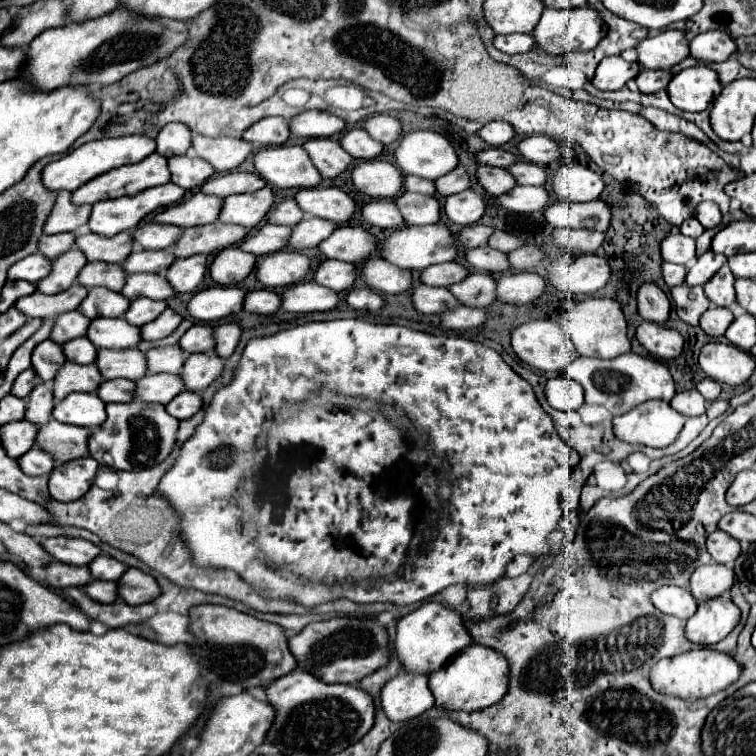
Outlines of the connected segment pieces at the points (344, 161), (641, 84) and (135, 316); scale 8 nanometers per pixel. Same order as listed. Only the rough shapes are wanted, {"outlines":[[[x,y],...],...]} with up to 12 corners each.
{"outlines":[[[334,138],[304,148],[324,178],[336,178],[354,158]],[[670,70],[636,76],[640,92],[658,92],[672,80]],[[132,300],[126,320],[144,326],[166,310],[166,302]]]}

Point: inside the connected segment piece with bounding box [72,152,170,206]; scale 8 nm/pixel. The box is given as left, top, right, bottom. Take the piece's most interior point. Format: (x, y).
(153, 171)

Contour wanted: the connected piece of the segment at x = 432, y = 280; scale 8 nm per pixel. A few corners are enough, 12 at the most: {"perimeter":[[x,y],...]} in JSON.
{"perimeter":[[458,262],[422,270],[428,286],[452,286],[468,276]]}

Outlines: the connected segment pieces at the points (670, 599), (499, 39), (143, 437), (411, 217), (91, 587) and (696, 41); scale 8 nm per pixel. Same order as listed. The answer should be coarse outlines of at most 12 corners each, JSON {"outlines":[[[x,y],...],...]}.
{"outlines":[[[662,586],[652,592],[654,606],[688,620],[696,600],[688,588]],[[532,34],[496,36],[494,46],[506,54],[530,52]],[[106,404],[90,456],[114,470],[152,468],[180,422],[162,404]],[[404,192],[396,198],[406,224],[436,224],[434,196]],[[92,580],[84,592],[96,602],[118,598],[116,582]],[[726,32],[690,40],[690,56],[724,62],[738,50]]]}

